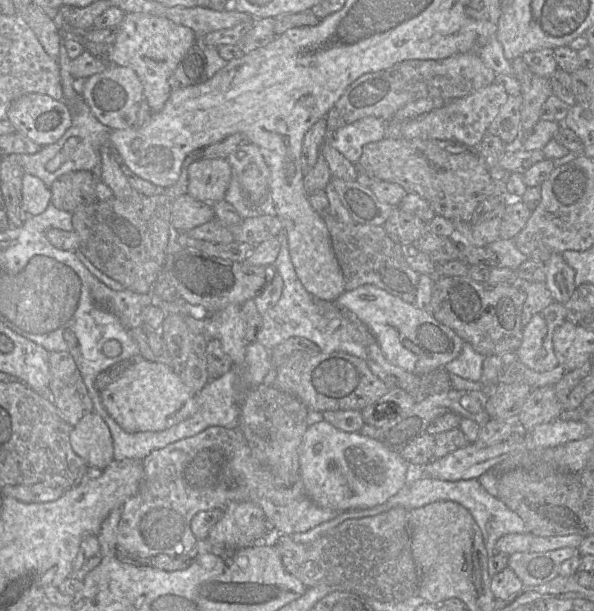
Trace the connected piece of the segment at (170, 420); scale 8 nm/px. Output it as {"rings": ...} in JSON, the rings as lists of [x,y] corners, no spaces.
{"rings":[[[142,358],[101,391],[105,410],[129,433],[163,431],[180,423],[196,411],[195,398],[172,367]]]}

